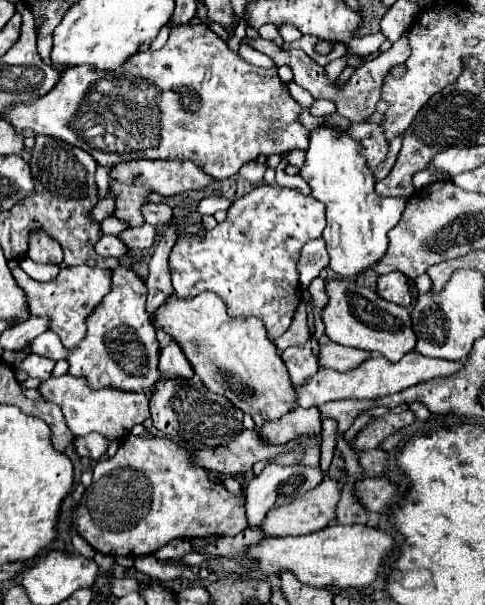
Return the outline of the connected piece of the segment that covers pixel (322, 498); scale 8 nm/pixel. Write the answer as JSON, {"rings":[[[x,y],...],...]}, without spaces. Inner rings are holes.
{"rings":[[[326,478],[326,482],[322,482],[322,486],[316,486],[314,490],[294,498],[290,504],[274,506],[258,528],[262,530],[264,536],[298,536],[298,534],[310,534],[314,530],[326,528],[326,524],[330,524],[336,516],[336,504],[340,498],[338,486],[340,486],[338,482]]]}

